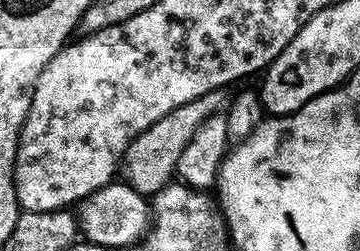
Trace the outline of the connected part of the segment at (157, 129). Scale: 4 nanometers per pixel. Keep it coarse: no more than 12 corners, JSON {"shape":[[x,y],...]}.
{"shape":[[215,89],[170,111],[131,142],[122,173],[154,195],[230,97]]}

